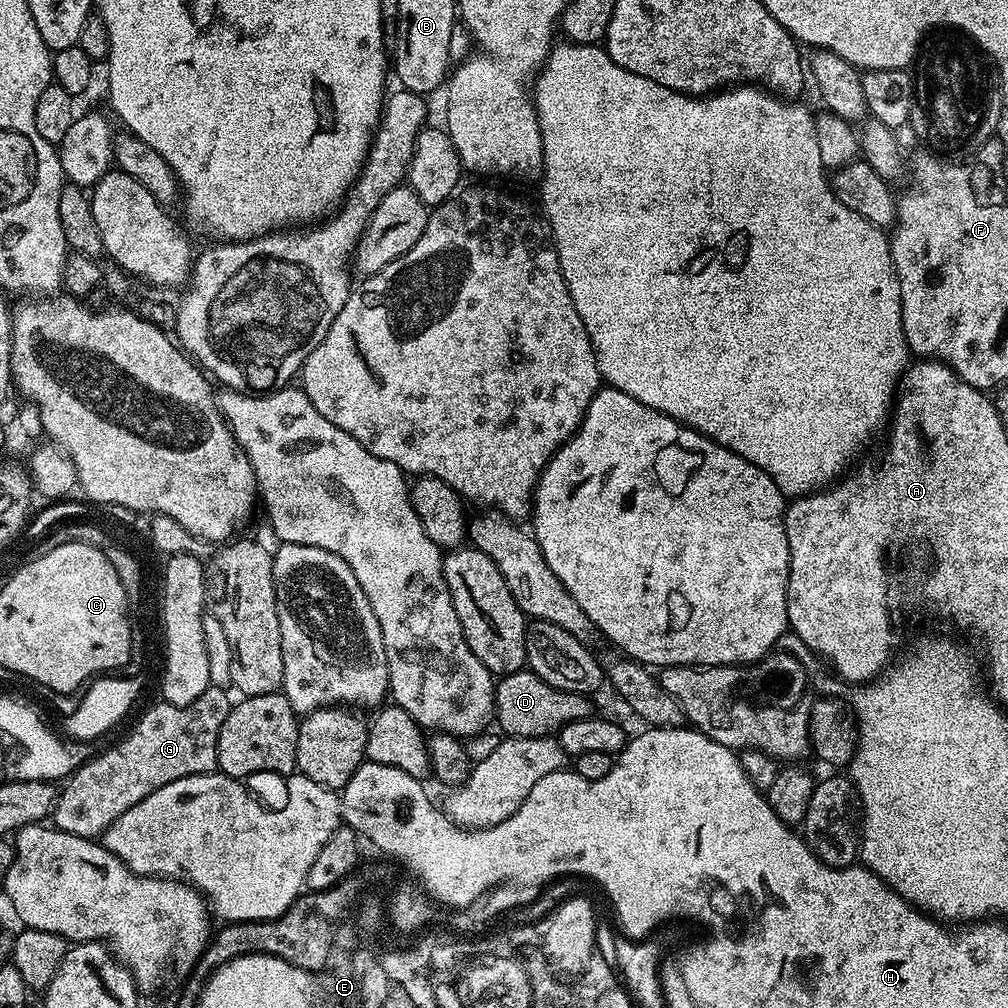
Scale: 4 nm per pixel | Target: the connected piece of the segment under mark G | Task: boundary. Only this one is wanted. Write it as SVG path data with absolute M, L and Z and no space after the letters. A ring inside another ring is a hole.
M210 684L194 702L174 706L157 702L140 716L125 740L105 750L101 756L79 765L63 781L50 813L50 820L61 832L89 838L103 837L104 831L130 806L142 802L154 790L162 790L178 778L196 776L216 768L218 734L229 716L229 691Z

